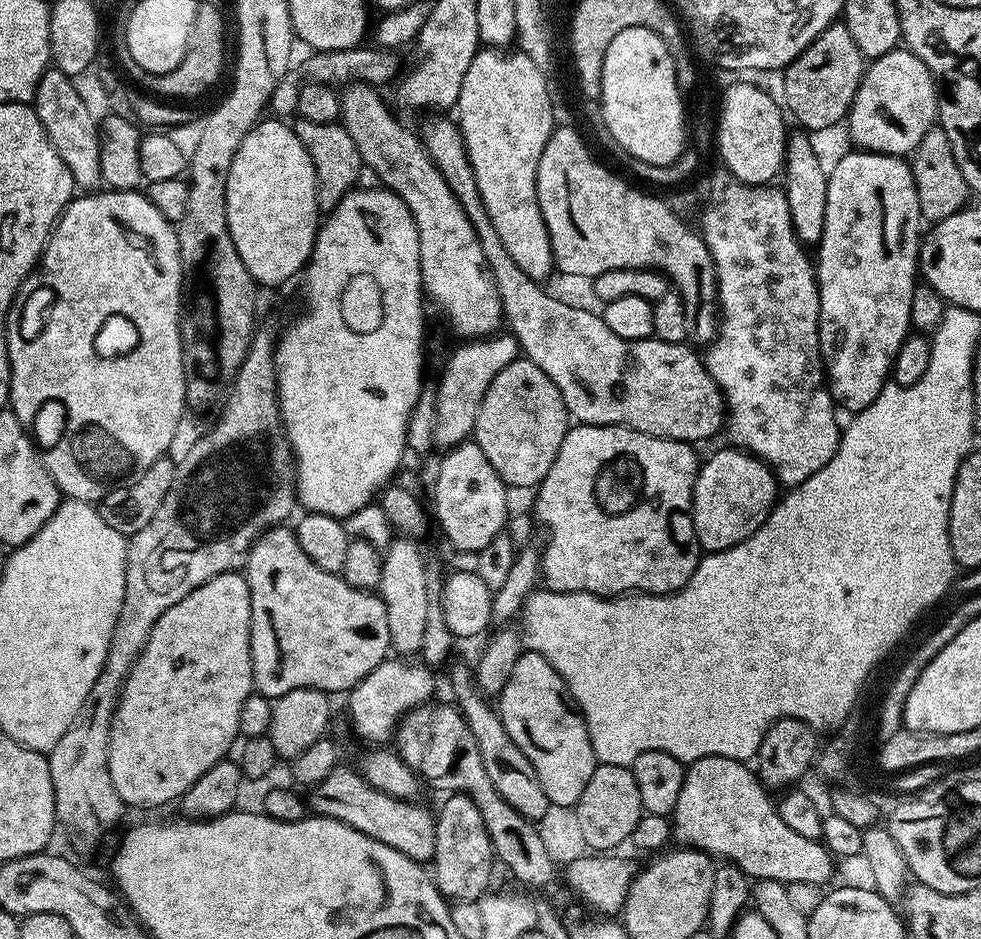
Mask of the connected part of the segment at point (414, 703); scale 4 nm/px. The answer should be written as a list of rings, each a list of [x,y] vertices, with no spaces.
[[[389,658],[370,670],[370,674],[355,684],[346,696],[348,716],[352,719],[357,738],[365,740],[368,746],[387,745],[393,739],[396,725],[409,710],[433,699],[431,675],[433,673],[423,663],[408,658]]]

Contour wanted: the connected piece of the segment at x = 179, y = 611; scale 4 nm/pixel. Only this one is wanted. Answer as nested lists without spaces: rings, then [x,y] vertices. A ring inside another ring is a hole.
[[[227,572],[226,574],[218,574],[214,578],[210,578],[210,582],[206,582],[202,586],[198,586],[198,590],[194,590],[190,594],[186,594],[186,598],[182,598],[182,602],[178,602],[174,606],[170,606],[170,610],[166,610],[166,614],[162,614],[162,618],[158,618],[158,622],[154,626],[154,630],[150,634],[150,638],[146,642],[146,646],[142,650],[142,654],[138,658],[138,662],[130,670],[130,674],[124,683],[124,689],[120,691],[120,701],[116,706],[116,713],[112,719],[110,726],[110,738],[108,739],[108,761],[110,762],[110,778],[114,778],[114,790],[118,790],[118,794],[123,798],[125,805],[136,808],[160,808],[163,804],[179,801],[186,790],[190,790],[190,786],[194,786],[194,782],[198,782],[198,778],[202,778],[202,774],[206,774],[206,770],[210,770],[210,766],[214,766],[218,761],[225,759],[229,755],[228,752],[237,743],[240,736],[240,727],[238,726],[238,714],[242,710],[242,702],[246,702],[248,696],[253,695],[254,685],[252,683],[252,655],[250,654],[250,626],[252,625],[252,611],[250,610],[250,590],[248,589],[247,579],[240,572]]]

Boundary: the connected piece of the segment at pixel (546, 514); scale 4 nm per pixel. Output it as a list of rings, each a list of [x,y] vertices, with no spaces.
[[[582,424],[569,427],[566,438],[562,438],[562,446],[558,450],[558,458],[554,458],[554,466],[550,474],[538,486],[536,496],[536,512],[534,520],[542,529],[548,528],[548,541],[542,544],[540,553],[540,570],[542,580],[554,592],[589,592],[595,596],[623,596],[625,594],[651,594],[668,596],[679,592],[690,582],[694,570],[702,559],[702,549],[694,534],[692,523],[692,491],[698,471],[698,459],[691,443],[687,440],[663,440],[633,428],[622,428],[620,424]]]

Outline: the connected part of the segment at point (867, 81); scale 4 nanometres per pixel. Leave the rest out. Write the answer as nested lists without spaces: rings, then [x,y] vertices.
[[[903,46],[871,61],[846,117],[848,136],[857,149],[907,157],[916,151],[922,134],[938,120],[938,81],[914,53]]]

